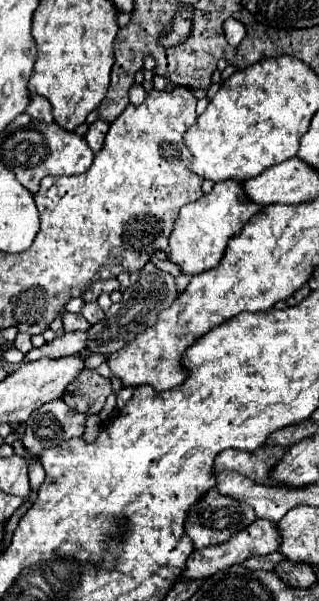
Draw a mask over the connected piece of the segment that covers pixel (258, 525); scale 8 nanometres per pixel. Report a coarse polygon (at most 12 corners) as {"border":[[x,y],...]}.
{"border":[[257,519],[223,545],[195,549],[183,577],[203,579],[275,553],[277,523]]}

